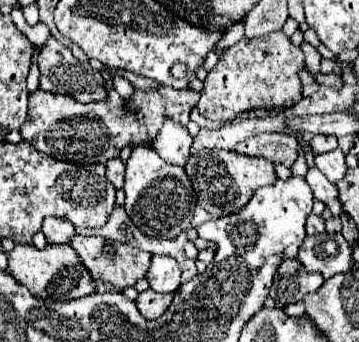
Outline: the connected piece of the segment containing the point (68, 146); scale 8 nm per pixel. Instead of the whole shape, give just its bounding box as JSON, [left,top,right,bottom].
[21,72,201,164]

